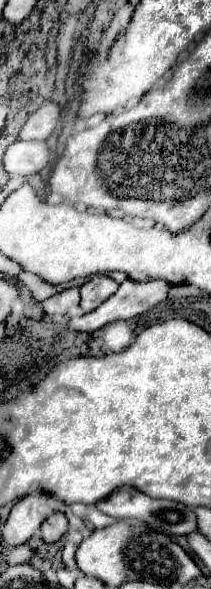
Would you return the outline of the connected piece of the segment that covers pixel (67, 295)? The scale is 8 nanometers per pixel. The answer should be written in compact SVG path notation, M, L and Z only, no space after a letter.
M73 286L73 288L67 288L67 290L63 290L63 292L55 294L55 296L51 296L49 300L45 300L45 302L43 302L43 310L45 310L47 314L51 314L51 316L53 316L53 314L67 314L71 306L79 304L79 300L81 300L79 288Z

